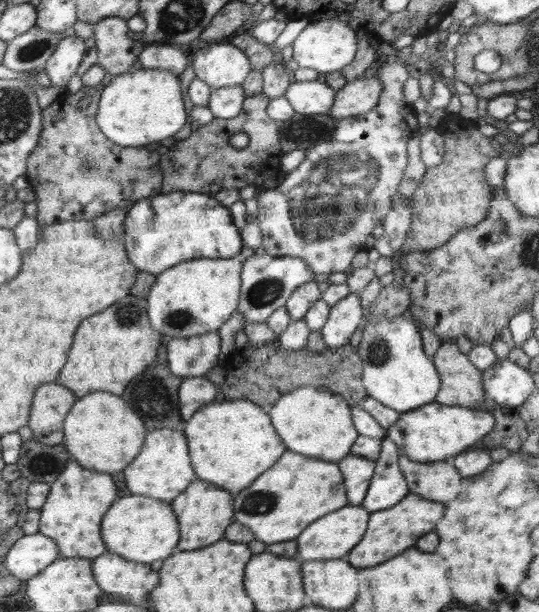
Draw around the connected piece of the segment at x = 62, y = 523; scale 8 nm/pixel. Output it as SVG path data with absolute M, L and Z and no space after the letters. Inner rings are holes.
M72 458L63 472L51 484L47 500L39 509L39 533L53 538L58 543L61 557L93 560L108 551L102 538L103 515L117 499L117 489L109 473L87 469Z

